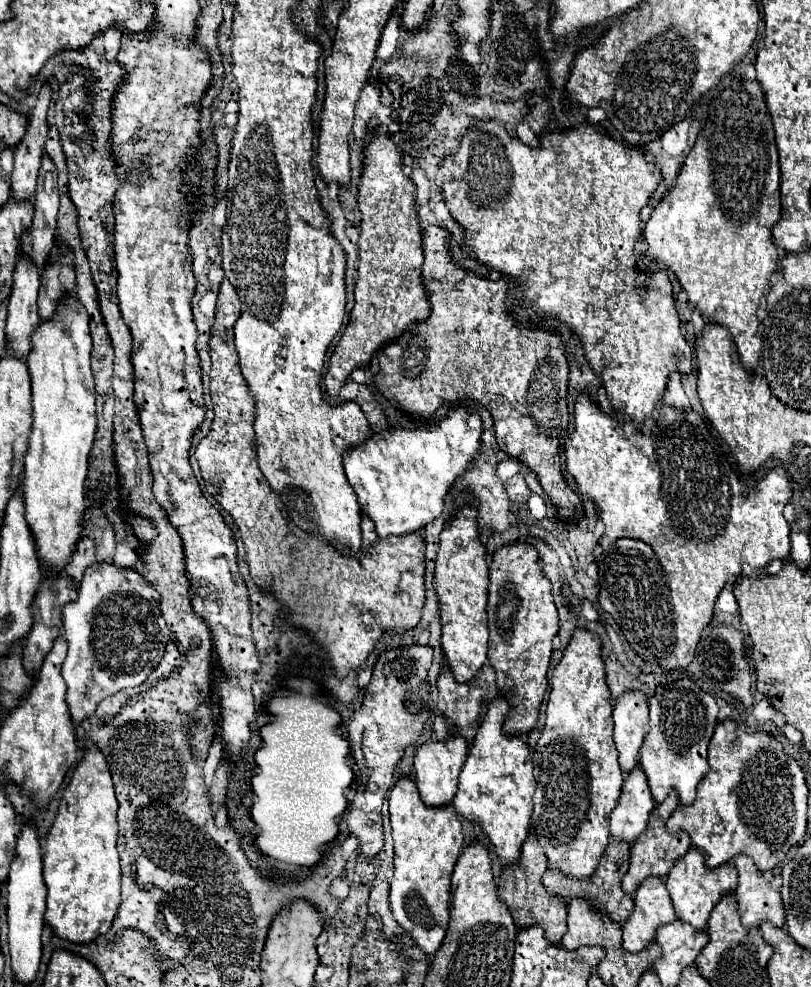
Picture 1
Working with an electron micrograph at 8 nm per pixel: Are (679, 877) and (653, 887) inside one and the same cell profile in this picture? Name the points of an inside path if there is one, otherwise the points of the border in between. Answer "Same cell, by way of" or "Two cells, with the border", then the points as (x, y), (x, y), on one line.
Two cells, with the border (665, 879), (665, 885), (668, 889), (669, 895), (672, 897), (673, 907), (677, 919)

